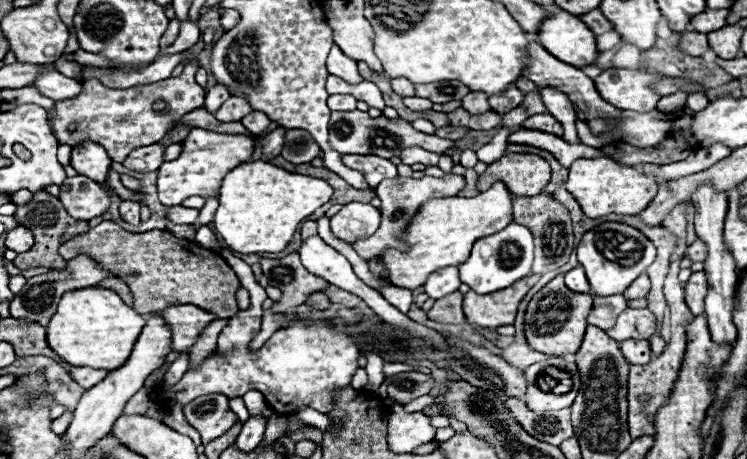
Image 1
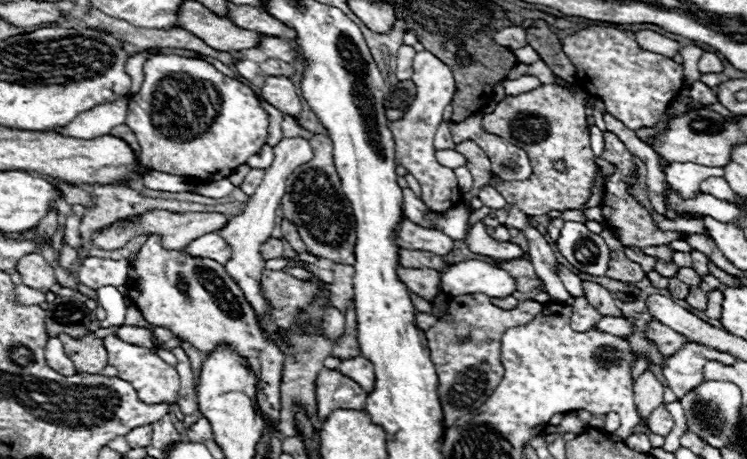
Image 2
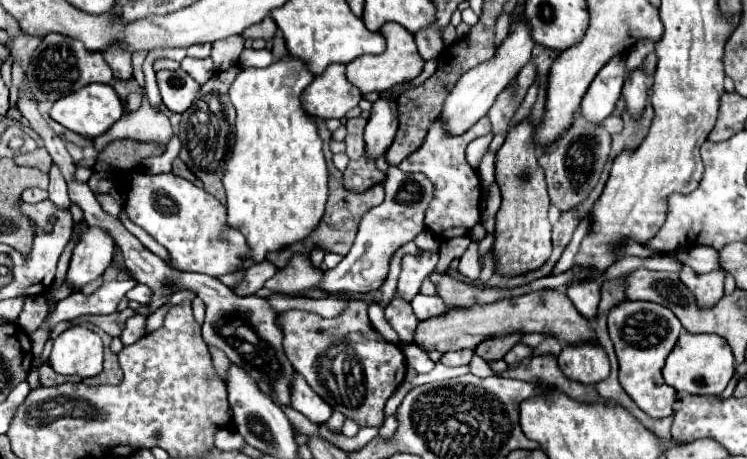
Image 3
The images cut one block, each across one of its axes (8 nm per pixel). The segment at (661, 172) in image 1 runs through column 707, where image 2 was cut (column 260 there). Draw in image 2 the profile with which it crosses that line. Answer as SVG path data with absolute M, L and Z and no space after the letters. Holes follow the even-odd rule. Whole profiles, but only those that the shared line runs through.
M266 144L262 146L254 156L250 156L250 160L246 162L250 168L268 168L272 164L272 148Z

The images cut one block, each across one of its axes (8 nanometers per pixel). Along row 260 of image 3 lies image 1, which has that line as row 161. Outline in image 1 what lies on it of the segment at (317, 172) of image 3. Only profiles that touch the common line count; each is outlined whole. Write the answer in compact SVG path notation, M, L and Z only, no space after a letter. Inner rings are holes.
M262 160L240 164L222 180L220 206L214 216L214 228L234 252L276 254L290 244L296 228L330 198L332 188L320 178L290 174Z

